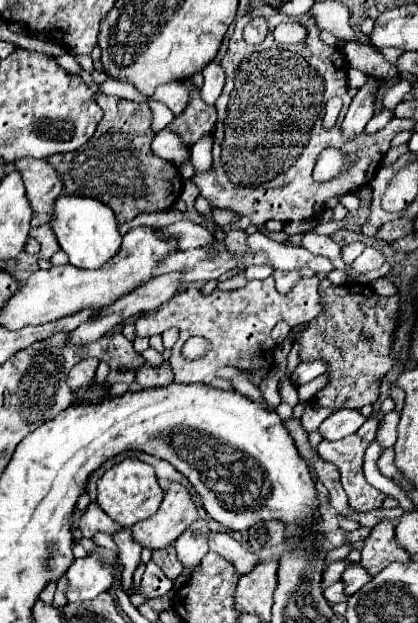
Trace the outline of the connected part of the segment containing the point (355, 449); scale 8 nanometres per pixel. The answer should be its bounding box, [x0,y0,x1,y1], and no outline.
[316,435,384,511]

